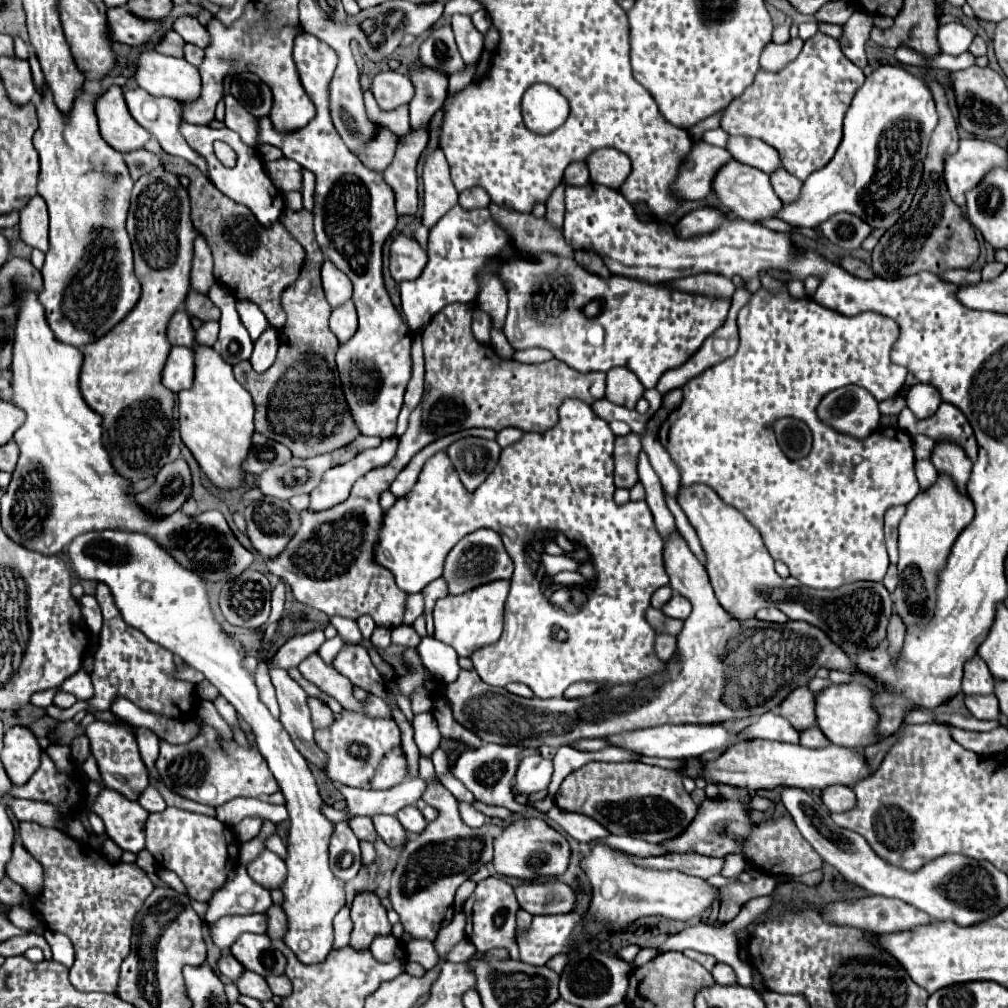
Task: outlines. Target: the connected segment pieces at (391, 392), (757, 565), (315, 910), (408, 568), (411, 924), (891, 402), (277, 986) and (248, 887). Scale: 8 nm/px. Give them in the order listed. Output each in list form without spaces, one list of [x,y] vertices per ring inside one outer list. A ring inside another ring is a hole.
[[[299,33],[293,47],[293,61],[301,85],[313,101],[317,115],[305,129],[293,135],[275,133],[269,117],[261,119],[261,143],[279,147],[289,159],[297,161],[317,177],[315,189],[315,235],[323,255],[335,263],[353,283],[353,303],[359,315],[357,333],[337,351],[337,367],[343,381],[347,403],[357,419],[361,435],[377,435],[381,439],[393,437],[397,429],[397,415],[403,405],[403,393],[411,377],[411,331],[393,307],[381,273],[381,249],[385,239],[397,227],[395,197],[381,173],[367,169],[341,141],[329,113],[329,85],[339,63],[333,51],[321,39]]]
[[[707,485],[681,487],[679,505],[695,527],[707,553],[707,573],[721,607],[737,621],[753,619],[761,607],[777,607],[777,603],[793,603],[793,611],[783,611],[793,621],[807,621],[833,639],[851,659],[863,651],[875,649],[883,639],[893,615],[891,593],[883,583],[857,581],[835,591],[819,591],[805,587],[793,577],[781,579],[773,569],[773,559],[765,551],[759,531],[733,507],[725,505]]]
[[[107,529],[101,533],[91,531],[79,535],[69,545],[69,559],[81,579],[103,581],[109,585],[115,605],[127,625],[139,629],[151,641],[179,655],[189,667],[201,671],[251,725],[257,737],[257,749],[265,757],[281,787],[281,793],[285,795],[285,807],[291,819],[287,843],[289,855],[285,861],[289,875],[281,887],[285,895],[283,909],[289,919],[285,943],[305,965],[325,961],[333,949],[333,917],[345,905],[343,883],[331,873],[327,861],[327,845],[335,823],[321,813],[323,799],[317,791],[307,761],[293,747],[293,741],[281,727],[281,721],[273,719],[269,709],[259,701],[255,681],[241,667],[241,659],[245,655],[243,645],[235,637],[223,635],[221,625],[215,621],[205,583],[199,575],[193,575],[193,571],[177,565],[171,555],[167,555],[151,537],[143,533]],[[141,581],[153,583],[153,593],[149,597],[139,593]]]
[[[561,405],[557,425],[545,433],[525,433],[519,443],[505,447],[497,467],[475,491],[465,491],[465,485],[457,481],[457,471],[447,453],[439,451],[423,465],[415,487],[397,499],[383,515],[383,531],[375,559],[395,575],[397,585],[405,593],[419,593],[427,583],[441,577],[447,553],[467,533],[479,527],[497,529],[497,533],[501,533],[505,549],[515,563],[515,573],[505,601],[505,629],[501,639],[495,645],[481,647],[471,657],[475,671],[485,683],[505,687],[511,681],[519,681],[531,687],[537,697],[547,699],[561,697],[563,691],[577,681],[597,683],[599,691],[609,691],[615,685],[631,685],[665,669],[665,663],[655,655],[657,633],[645,619],[653,591],[669,583],[663,563],[663,543],[653,527],[645,501],[629,501],[625,505],[614,501],[614,440],[615,435],[603,419],[583,417],[583,405]],[[531,539],[557,539],[557,543],[567,545],[563,549],[571,551],[583,551],[585,539],[585,555],[589,555],[589,563],[593,563],[593,595],[589,595],[577,615],[561,611],[545,599],[541,581],[529,559]]]
[[[422,755],[419,760],[419,776],[427,782],[422,799],[439,811],[439,817],[431,821],[423,833],[407,841],[403,855],[393,871],[389,899],[393,903],[393,909],[399,913],[407,933],[411,933],[415,939],[433,941],[437,931],[453,919],[453,895],[457,887],[467,881],[467,877],[473,875],[479,867],[487,865],[493,859],[495,827],[491,821],[477,829],[467,827],[459,815],[457,799],[441,783],[435,781],[432,760]]]
[[[898,396],[879,403],[881,415],[897,415],[906,407],[906,401],[903,397]]]
[[[271,975],[271,977],[267,977],[267,983],[277,997],[289,997],[293,991],[293,985],[289,983],[289,977],[285,977],[285,975],[279,975],[279,977]]]
[[[237,867],[229,873],[225,887],[213,895],[209,901],[209,909],[205,921],[215,923],[223,915],[249,915],[249,913],[265,913],[273,905],[271,893],[255,883],[245,867]]]

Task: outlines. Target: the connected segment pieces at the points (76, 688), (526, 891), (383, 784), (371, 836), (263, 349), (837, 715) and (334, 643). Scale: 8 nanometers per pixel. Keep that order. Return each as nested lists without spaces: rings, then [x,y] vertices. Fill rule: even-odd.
[[[81,665],[79,671],[75,671],[69,679],[63,681],[63,691],[73,693],[77,699],[89,699],[93,695],[93,685],[90,675],[85,671],[85,665]]]
[[[527,881],[525,885],[519,885],[515,889],[515,895],[521,909],[529,911],[531,915],[567,913],[573,909],[577,901],[577,891],[561,881],[549,881],[549,883]]]
[[[391,751],[377,767],[375,777],[371,779],[371,789],[391,789],[407,779],[407,763],[403,751]]]
[[[353,817],[351,819],[351,829],[357,835],[357,839],[371,841],[371,843],[375,843],[375,839],[377,839],[377,831],[373,827],[371,817]]]
[[[265,331],[257,341],[255,341],[255,349],[253,349],[253,355],[251,355],[251,365],[257,373],[265,373],[275,357],[277,357],[277,351],[279,351],[279,335],[277,331]]]
[[[851,681],[847,685],[833,685],[821,695],[817,695],[817,725],[825,733],[825,737],[833,745],[841,747],[867,747],[879,739],[877,735],[877,725],[881,717],[877,715],[877,709],[873,705],[873,689],[859,681]]]
[[[341,637],[327,639],[327,641],[321,645],[319,657],[325,661],[325,665],[331,665],[331,663],[333,663],[333,657],[341,651],[341,647],[343,647],[343,639],[341,639]]]

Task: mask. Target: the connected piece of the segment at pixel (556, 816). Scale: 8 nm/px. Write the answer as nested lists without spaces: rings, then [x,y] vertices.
[[[553,807],[547,811],[547,817],[553,819],[557,825],[561,825],[565,833],[569,833],[573,839],[577,839],[581,843],[605,839],[609,835],[609,831],[605,831],[605,827],[601,827],[599,823],[595,823],[593,819],[589,819],[587,815],[581,815],[581,813],[567,813],[567,811],[561,811],[559,807]]]

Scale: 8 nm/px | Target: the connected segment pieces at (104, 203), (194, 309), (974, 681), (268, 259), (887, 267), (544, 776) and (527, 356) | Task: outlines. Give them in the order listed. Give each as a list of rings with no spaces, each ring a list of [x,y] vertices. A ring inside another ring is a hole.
[[[43,85],[39,97],[41,99],[35,105],[39,115],[39,129],[33,135],[33,147],[37,149],[41,163],[37,193],[49,207],[49,251],[41,269],[45,287],[39,293],[39,303],[45,309],[45,317],[55,339],[83,347],[85,343],[97,341],[107,331],[111,331],[135,307],[141,295],[139,279],[133,273],[131,239],[125,231],[133,179],[125,165],[123,153],[109,147],[109,143],[105,143],[99,133],[95,93],[87,93],[83,89],[77,91],[69,113],[63,113],[55,105],[53,93],[49,93],[47,85]]]
[[[197,291],[189,293],[189,297],[185,301],[185,309],[193,317],[199,317],[201,321],[219,321],[219,317],[221,317],[219,307],[215,307],[207,295],[197,295]]]
[[[975,655],[971,661],[965,663],[965,675],[961,685],[965,695],[989,695],[993,693],[993,677],[989,673],[987,663]]]
[[[165,155],[161,163],[179,175],[187,175],[191,179],[189,185],[189,197],[191,197],[191,219],[197,231],[209,241],[215,269],[215,279],[225,285],[235,299],[247,299],[259,305],[259,309],[265,313],[269,323],[277,329],[281,329],[287,321],[287,315],[281,307],[281,293],[297,279],[305,249],[285,227],[277,221],[273,227],[263,227],[253,213],[229,197],[225,197],[197,167],[187,163],[185,159],[175,159],[171,155]]]
[[[929,83],[937,113],[939,113],[939,125],[933,131],[933,137],[929,141],[929,151],[925,159],[923,179],[921,185],[913,197],[913,203],[901,219],[883,233],[877,247],[873,249],[873,261],[871,269],[875,277],[881,279],[897,279],[907,277],[917,271],[931,271],[931,273],[945,273],[947,269],[969,269],[977,257],[979,257],[979,243],[975,237],[975,229],[965,217],[963,209],[953,203],[945,177],[943,177],[943,163],[945,157],[957,151],[959,135],[957,135],[957,123],[949,111],[945,93],[939,83]]]
[[[527,753],[519,761],[513,791],[517,791],[519,795],[531,795],[535,791],[543,791],[551,781],[551,773],[553,773],[551,761],[543,759],[537,753]]]
[[[523,349],[523,351],[515,351],[515,359],[519,363],[543,363],[549,361],[553,355],[547,349]]]

